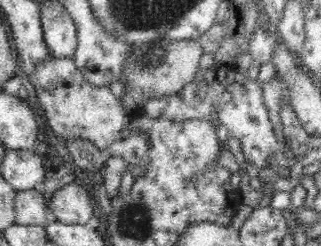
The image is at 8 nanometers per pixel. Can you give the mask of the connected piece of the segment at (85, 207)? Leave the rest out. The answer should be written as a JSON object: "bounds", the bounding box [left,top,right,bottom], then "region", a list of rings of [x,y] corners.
{"bounds":[46,183,94,225],"region":[[[69,183],[56,190],[46,205],[53,219],[61,223],[85,225],[94,214],[88,192],[78,184]]]}

